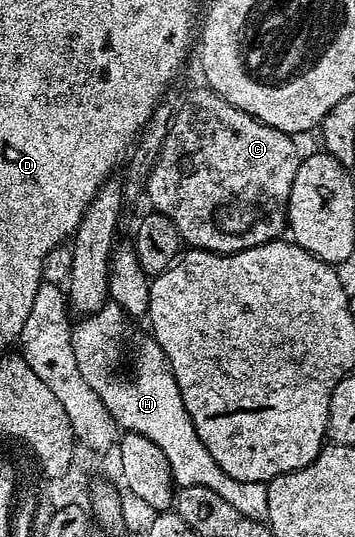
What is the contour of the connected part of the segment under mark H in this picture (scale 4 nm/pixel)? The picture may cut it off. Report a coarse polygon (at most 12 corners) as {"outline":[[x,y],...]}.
{"outline":[[107,315],[69,331],[118,427],[152,439],[178,487],[208,487],[254,521],[260,481],[228,476],[200,443],[153,335],[130,349]]}

